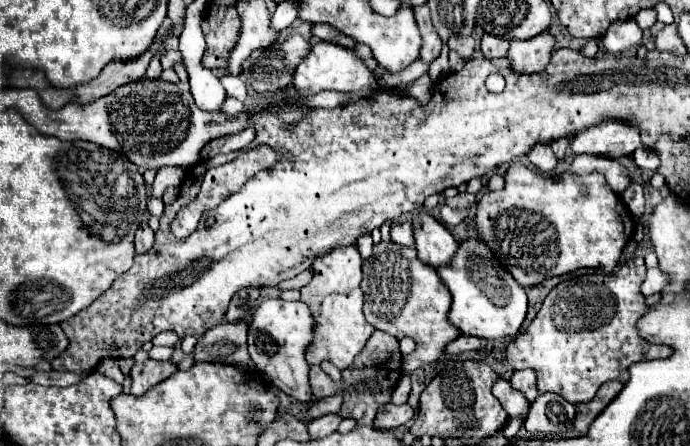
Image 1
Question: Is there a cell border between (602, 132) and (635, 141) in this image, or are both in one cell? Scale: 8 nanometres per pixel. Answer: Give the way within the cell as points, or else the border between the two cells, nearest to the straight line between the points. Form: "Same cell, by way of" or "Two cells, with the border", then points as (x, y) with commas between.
Same cell, by way of (618, 138)

